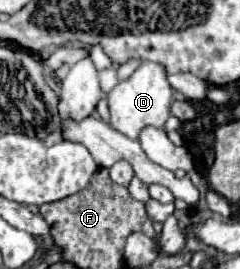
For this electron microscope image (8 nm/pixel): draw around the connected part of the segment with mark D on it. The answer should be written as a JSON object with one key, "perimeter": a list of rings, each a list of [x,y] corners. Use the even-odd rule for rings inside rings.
{"perimeter":[[[142,62],[138,70],[114,90],[108,92],[108,110],[110,110],[110,126],[128,138],[136,140],[146,126],[162,128],[164,122],[170,116],[170,104],[172,104],[172,88],[166,80],[166,70],[158,66],[156,62]]]}

